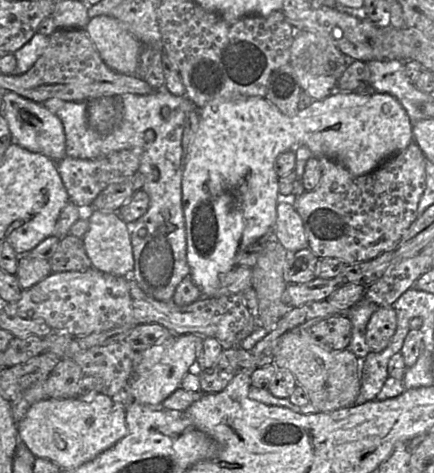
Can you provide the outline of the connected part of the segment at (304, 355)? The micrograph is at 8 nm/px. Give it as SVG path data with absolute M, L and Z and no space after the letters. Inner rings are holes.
M294 329L281 338L273 364L278 369L288 369L293 373L298 385L301 385L306 390L310 402L319 412L331 412L355 404L361 385L361 361L349 349L333 350L325 348L311 335L309 329Z

